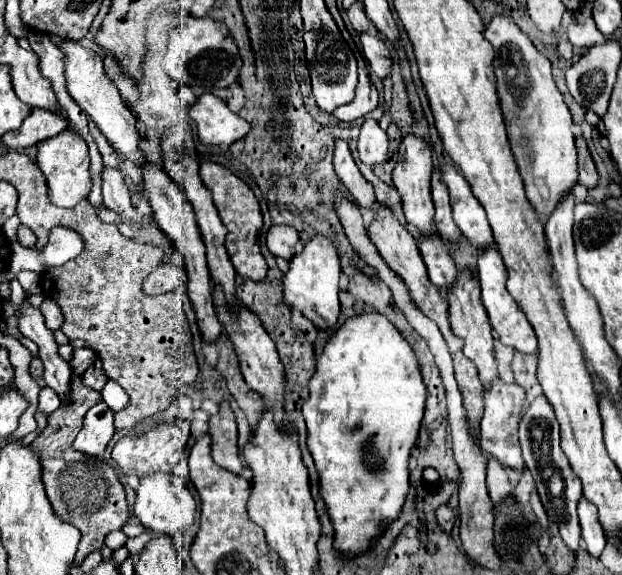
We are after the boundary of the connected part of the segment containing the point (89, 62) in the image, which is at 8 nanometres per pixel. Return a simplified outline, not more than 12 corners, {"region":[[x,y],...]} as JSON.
{"region":[[61,41],[69,95],[111,147],[141,169],[137,119],[103,57]]}

